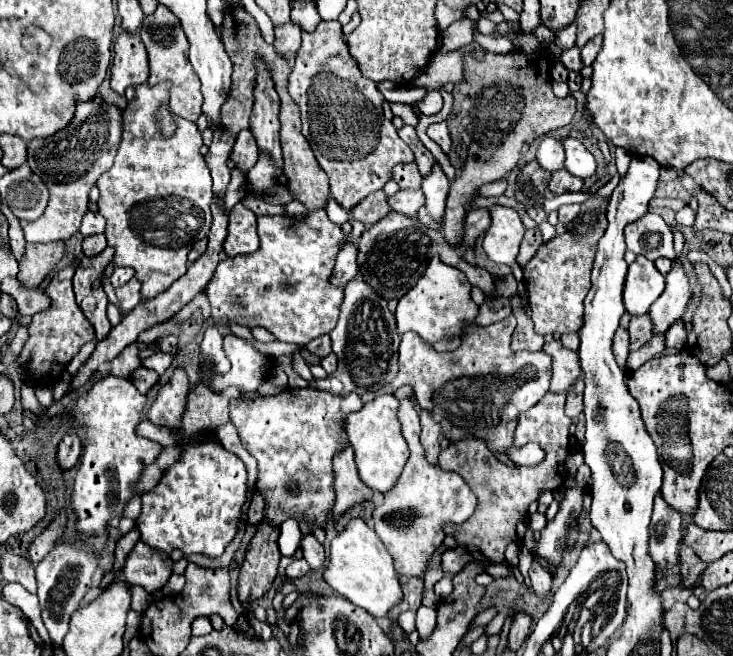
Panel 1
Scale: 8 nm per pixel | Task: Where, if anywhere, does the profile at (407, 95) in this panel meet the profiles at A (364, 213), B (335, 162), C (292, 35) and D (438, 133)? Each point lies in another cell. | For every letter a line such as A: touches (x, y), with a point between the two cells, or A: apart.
A: apart
B: touches (379, 92)
C: apart
D: apart

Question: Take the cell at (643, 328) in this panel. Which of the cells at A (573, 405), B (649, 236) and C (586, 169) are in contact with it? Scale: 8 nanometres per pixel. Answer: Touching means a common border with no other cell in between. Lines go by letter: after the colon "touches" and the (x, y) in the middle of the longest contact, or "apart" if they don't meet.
A: apart
B: apart
C: apart

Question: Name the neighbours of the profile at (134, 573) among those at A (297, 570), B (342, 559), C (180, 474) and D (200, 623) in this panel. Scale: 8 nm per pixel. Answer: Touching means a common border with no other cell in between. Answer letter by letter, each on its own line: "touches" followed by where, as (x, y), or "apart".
A: apart
B: apart
C: touches (152, 548)
D: apart

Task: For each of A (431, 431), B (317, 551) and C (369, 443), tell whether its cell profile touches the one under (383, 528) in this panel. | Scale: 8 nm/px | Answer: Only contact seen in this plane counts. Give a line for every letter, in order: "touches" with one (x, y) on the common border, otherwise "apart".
A: touches (421, 445)
B: apart
C: touches (405, 442)

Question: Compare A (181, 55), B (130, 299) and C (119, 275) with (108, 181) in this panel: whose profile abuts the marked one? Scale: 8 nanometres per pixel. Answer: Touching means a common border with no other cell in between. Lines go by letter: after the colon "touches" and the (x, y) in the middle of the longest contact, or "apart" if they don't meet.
A: touches (169, 89)
B: touches (141, 286)
C: touches (128, 266)

